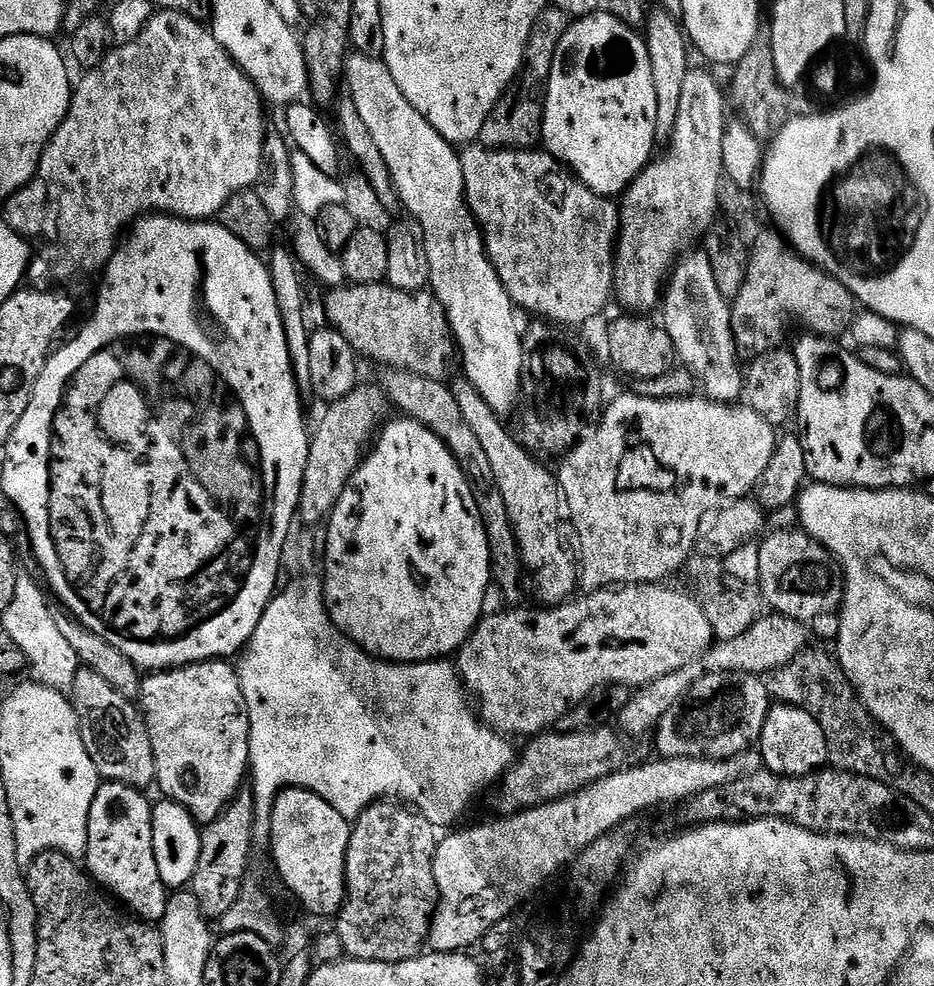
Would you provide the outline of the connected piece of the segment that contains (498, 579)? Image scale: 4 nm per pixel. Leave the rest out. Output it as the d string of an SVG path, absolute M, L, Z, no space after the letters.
M385 367L378 380L378 386L385 392L389 403L396 409L401 408L403 415L410 420L417 420L426 430L438 434L444 440L444 445L456 455L463 465L468 485L474 494L474 502L478 506L478 514L482 518L482 526L486 530L486 538L490 546L492 559L492 578L495 587L509 600L509 605L521 603L524 596L524 580L526 584L526 569L524 560L520 557L518 538L514 534L514 526L510 522L510 510L506 510L506 498L502 498L500 488L494 478L494 469L490 466L490 457L478 442L474 430L470 430L470 422L462 415L462 409L454 399L451 387L445 381L422 378L422 374L407 372L401 368Z

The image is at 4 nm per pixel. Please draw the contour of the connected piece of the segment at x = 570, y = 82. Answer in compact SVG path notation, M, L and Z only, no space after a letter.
M606 14L577 19L570 28L571 39L576 39L572 60L565 62L564 69L562 64L559 70L553 71L544 97L543 147L555 160L571 169L589 192L600 198L616 198L627 192L648 167L656 148L656 128L660 119L654 70L650 66L645 37L636 32L639 31L633 25L623 24Z

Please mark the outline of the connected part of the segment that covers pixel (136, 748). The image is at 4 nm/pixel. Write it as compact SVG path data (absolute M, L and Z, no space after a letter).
M85 666L77 670L70 699L80 719L86 750L101 777L113 784L125 784L141 790L153 787L156 784L156 759L141 709L124 697L102 674Z

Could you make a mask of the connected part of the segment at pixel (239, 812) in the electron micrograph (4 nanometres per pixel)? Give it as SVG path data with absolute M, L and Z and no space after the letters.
M241 791L225 812L203 829L200 841L202 854L198 858L198 870L194 870L190 890L200 900L204 916L219 918L236 905L240 893L246 888L244 879L248 876L248 859L252 856L252 844L257 843L256 797L251 791Z

